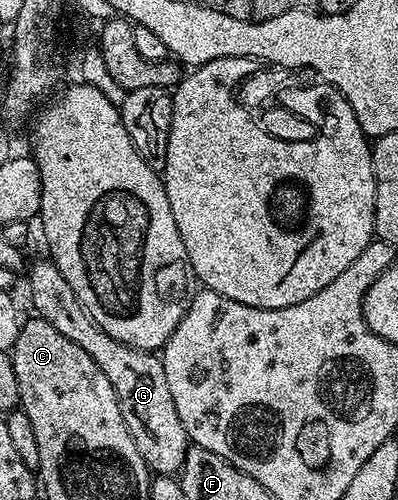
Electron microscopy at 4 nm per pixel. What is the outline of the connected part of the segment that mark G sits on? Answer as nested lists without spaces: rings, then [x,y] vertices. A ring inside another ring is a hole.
[[[42,257],[28,264],[29,299],[33,302],[36,318],[46,319],[63,337],[75,341],[79,349],[85,350],[103,369],[107,381],[111,381],[111,389],[115,389],[119,409],[123,413],[123,421],[127,421],[127,429],[131,433],[131,441],[135,441],[135,449],[149,466],[150,472],[157,475],[176,476],[185,464],[186,453],[190,446],[189,435],[183,429],[179,419],[179,409],[175,409],[175,400],[171,398],[171,388],[167,386],[167,373],[163,373],[160,354],[152,351],[140,351],[131,345],[123,345],[123,341],[115,341],[111,333],[107,333],[93,320],[91,313],[75,297],[75,289],[67,285],[67,277],[59,273],[59,269],[48,257]]]

